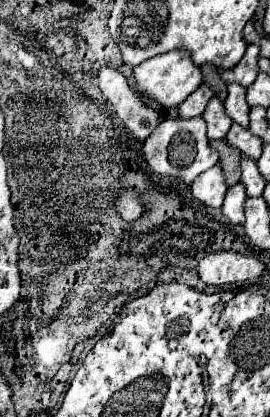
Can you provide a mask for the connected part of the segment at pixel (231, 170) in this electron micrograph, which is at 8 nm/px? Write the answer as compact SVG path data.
M214 140L210 142L210 148L218 150L220 152L220 166L222 166L222 172L224 172L224 180L226 180L226 186L232 186L232 184L238 184L240 176L238 176L238 164L240 164L240 152L234 152L234 148L230 148L224 140Z

